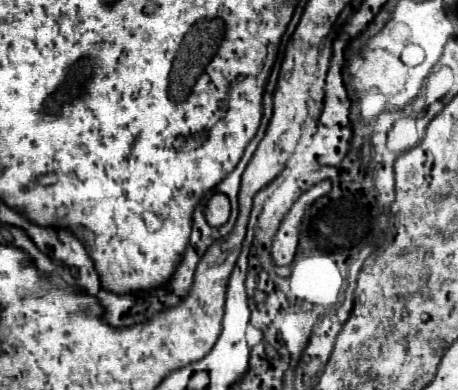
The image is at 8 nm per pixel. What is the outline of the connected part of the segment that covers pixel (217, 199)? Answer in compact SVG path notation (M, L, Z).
M220 192L218 194L212 194L212 198L206 204L204 216L206 216L206 222L210 226L222 226L228 220L228 216L230 216L228 196L226 194L220 194Z

